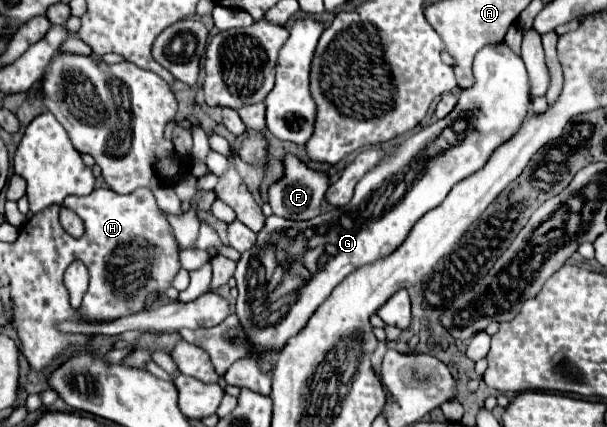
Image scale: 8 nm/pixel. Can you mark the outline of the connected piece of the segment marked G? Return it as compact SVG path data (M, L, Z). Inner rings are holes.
M502 40L498 44L488 44L484 46L476 58L474 58L474 64L472 64L472 72L474 72L474 84L470 88L462 88L460 90L460 96L458 96L458 104L456 108L444 118L444 120L438 120L434 122L432 126L448 126L452 120L456 120L458 116L470 116L472 124L474 124L474 130L468 132L468 136L460 142L460 146L452 146L444 152L440 152L438 156L432 156L432 158L426 158L426 146L430 140L436 140L438 132L432 134L432 128L430 132L424 132L424 128L406 138L400 146L396 146L396 150L390 154L390 160L386 160L386 164L380 164L378 168L374 168L374 172L368 172L356 186L354 190L354 198L350 200L348 204L348 210L344 208L344 212L326 212L322 214L320 218L312 218L312 220L306 220L306 222L294 222L294 220L284 220L284 218L278 218L278 216L270 216L266 218L266 224L264 228L258 232L258 240L256 244L242 252L238 264L236 264L236 272L234 272L234 278L238 282L238 300L236 300L236 316L240 320L240 326L242 326L242 332L246 334L246 340L250 342L250 354L246 358L240 358L236 360L228 370L226 374L222 376L226 380L226 384L232 384L232 386L238 386L238 388L250 388L258 394L270 394L270 380L272 380L272 372L266 372L262 370L262 358L266 354L280 354L280 350L286 346L286 342L296 336L304 326L306 322L310 320L310 316L316 312L316 308L332 294L332 290L354 270L362 268L362 266L368 266L376 260L382 260L386 256L390 256L404 240L406 236L410 234L412 226L432 208L436 208L438 204L442 204L442 200L446 198L446 194L464 178L468 178L470 174L478 172L480 168L484 168L484 164L488 162L488 158L494 154L496 148L500 148L502 144L506 144L516 132L518 128L522 126L522 122L526 120L528 116L528 110L530 110L530 80L528 80L528 74L526 74L526 66L522 62L520 56L516 56L516 52ZM400 186L406 186L402 192L400 192ZM286 230L294 230L294 232L306 232L306 252L310 256L310 260L306 262L306 282L302 282L296 290L288 290L288 292L282 292L282 284L278 288L272 288L272 282L270 282L270 276L258 276L258 270L262 268L262 256L266 254L266 248L272 246L272 238L280 232L286 232Z

